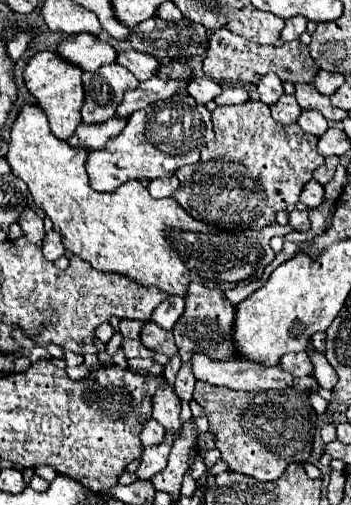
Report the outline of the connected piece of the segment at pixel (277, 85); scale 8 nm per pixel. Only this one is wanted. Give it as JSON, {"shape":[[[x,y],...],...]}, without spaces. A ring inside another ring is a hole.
{"shape":[[[267,73],[259,83],[257,83],[257,91],[259,91],[259,99],[265,105],[273,105],[281,95],[283,95],[283,83],[277,75]]]}

